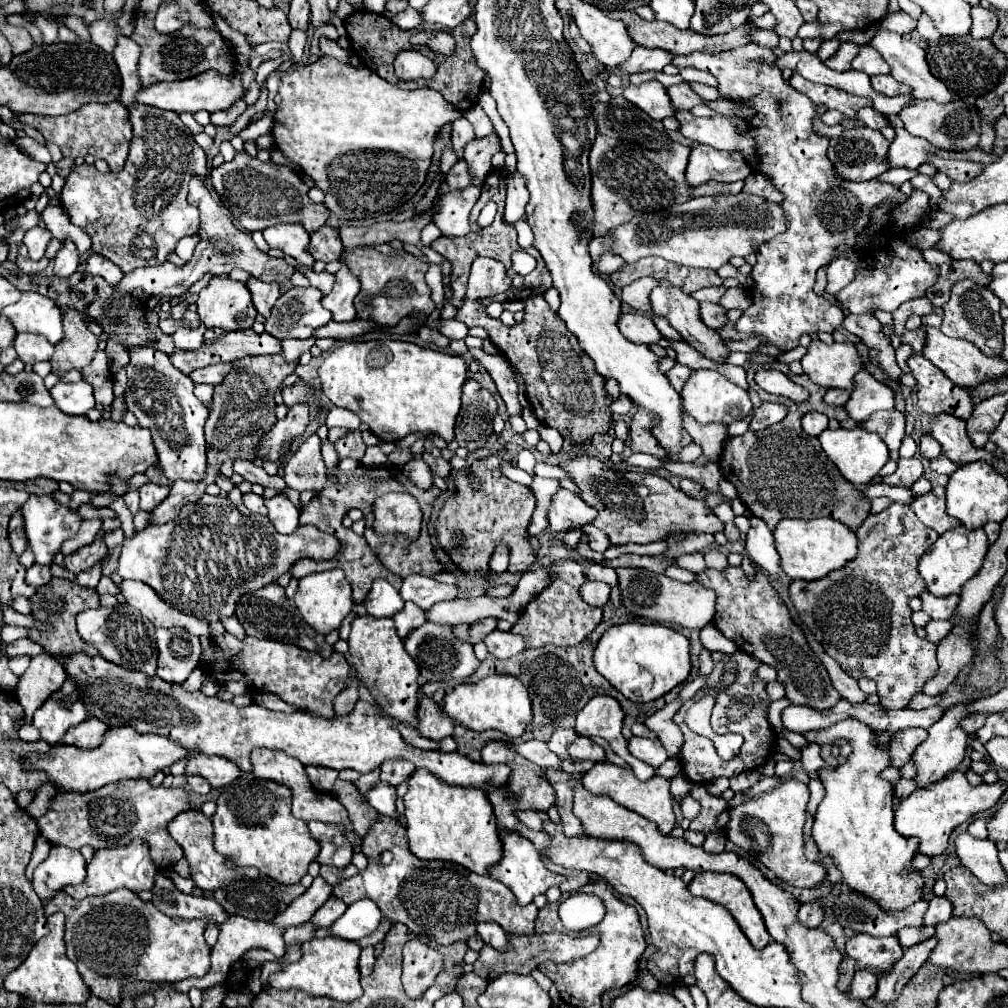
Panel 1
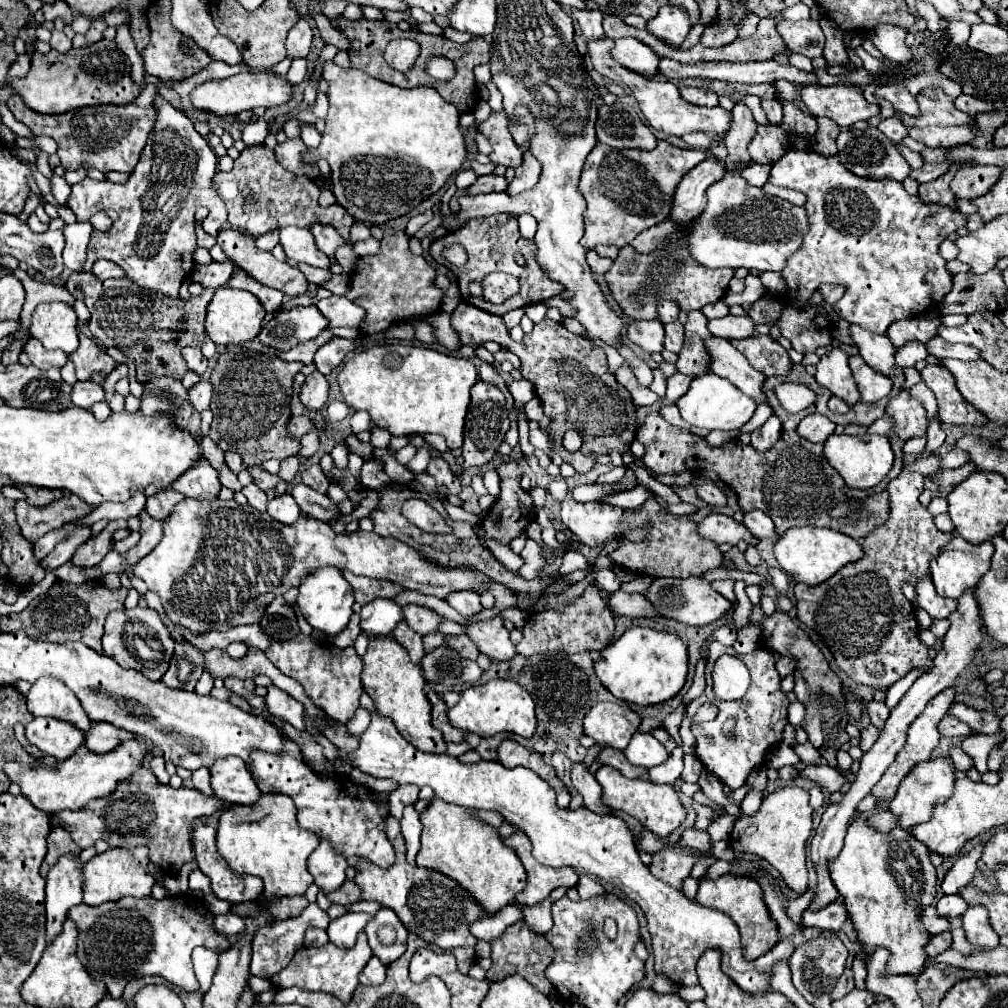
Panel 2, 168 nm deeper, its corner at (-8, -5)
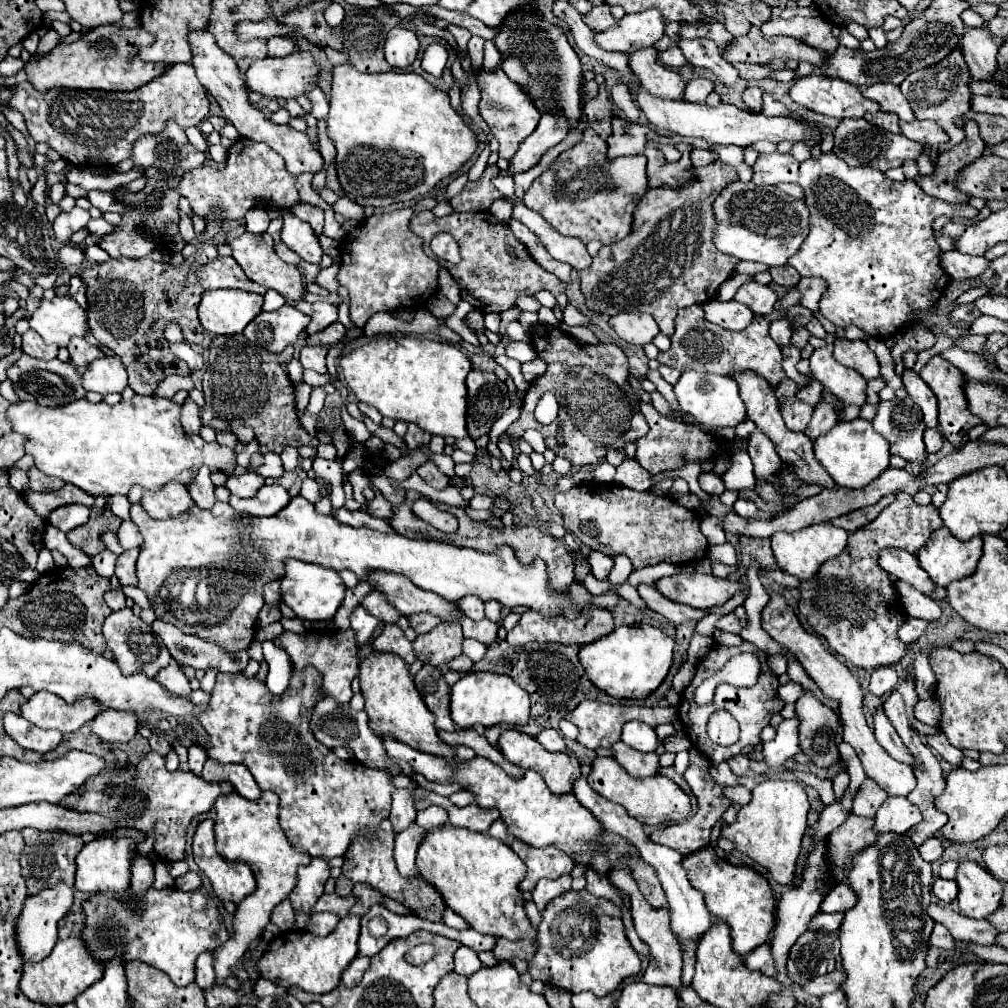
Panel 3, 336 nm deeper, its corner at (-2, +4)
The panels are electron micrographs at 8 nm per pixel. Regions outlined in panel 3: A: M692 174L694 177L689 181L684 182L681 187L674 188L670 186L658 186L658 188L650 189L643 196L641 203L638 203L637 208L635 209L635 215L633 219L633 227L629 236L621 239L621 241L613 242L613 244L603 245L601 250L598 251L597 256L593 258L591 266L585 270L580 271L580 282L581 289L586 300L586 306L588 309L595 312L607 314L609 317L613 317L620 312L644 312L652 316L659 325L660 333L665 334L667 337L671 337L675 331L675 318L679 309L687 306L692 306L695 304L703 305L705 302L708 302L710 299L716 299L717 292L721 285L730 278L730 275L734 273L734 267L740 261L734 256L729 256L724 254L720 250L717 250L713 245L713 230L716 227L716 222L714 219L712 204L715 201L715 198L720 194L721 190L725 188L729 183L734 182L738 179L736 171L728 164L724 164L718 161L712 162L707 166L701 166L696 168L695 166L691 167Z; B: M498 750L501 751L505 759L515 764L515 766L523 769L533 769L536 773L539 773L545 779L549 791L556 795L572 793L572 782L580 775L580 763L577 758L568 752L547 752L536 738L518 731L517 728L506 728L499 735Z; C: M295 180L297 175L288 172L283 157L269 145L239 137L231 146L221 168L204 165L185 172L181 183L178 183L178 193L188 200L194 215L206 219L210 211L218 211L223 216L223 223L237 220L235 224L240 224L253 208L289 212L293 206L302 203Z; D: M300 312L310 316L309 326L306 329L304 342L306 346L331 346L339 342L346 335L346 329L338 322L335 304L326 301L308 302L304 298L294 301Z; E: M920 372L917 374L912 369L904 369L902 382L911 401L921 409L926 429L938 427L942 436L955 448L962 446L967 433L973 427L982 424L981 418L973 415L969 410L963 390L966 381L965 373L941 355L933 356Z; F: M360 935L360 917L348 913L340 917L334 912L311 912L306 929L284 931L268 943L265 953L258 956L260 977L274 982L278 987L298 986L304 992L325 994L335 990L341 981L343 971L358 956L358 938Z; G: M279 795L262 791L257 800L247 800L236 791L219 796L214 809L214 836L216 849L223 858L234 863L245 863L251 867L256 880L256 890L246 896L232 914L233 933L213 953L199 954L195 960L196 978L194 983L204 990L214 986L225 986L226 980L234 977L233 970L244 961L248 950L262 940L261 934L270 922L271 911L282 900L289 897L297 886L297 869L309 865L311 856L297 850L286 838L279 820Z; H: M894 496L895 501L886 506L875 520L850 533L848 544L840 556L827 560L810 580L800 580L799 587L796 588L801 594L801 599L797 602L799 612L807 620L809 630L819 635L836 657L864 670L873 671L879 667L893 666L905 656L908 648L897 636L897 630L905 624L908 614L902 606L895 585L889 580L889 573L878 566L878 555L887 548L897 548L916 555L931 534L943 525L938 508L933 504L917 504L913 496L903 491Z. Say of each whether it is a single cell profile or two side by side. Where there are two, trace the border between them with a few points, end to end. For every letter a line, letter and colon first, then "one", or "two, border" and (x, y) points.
A: one
B: one
C: one
D: two, border (337, 321), (312, 333), (305, 331)
E: two, border (919, 374), (936, 398), (938, 426)
F: two, border (342, 917), (332, 932), (326, 935), (317, 935), (306, 929)
G: two, border (212, 953), (213, 969), (214, 985)
H: one

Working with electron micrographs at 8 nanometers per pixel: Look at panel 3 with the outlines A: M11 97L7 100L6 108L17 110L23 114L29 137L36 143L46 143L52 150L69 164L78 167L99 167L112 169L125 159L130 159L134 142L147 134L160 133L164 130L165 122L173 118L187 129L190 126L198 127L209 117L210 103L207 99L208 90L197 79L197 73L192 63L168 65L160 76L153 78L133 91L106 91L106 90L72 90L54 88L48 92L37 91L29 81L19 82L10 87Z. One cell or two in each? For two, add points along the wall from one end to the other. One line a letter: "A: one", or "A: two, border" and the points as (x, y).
A: one

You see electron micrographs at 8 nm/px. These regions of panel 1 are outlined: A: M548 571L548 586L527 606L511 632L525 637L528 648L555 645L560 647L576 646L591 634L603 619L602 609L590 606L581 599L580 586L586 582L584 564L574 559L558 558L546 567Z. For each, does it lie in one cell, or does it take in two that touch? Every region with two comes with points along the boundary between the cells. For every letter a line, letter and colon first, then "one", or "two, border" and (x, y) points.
A: one

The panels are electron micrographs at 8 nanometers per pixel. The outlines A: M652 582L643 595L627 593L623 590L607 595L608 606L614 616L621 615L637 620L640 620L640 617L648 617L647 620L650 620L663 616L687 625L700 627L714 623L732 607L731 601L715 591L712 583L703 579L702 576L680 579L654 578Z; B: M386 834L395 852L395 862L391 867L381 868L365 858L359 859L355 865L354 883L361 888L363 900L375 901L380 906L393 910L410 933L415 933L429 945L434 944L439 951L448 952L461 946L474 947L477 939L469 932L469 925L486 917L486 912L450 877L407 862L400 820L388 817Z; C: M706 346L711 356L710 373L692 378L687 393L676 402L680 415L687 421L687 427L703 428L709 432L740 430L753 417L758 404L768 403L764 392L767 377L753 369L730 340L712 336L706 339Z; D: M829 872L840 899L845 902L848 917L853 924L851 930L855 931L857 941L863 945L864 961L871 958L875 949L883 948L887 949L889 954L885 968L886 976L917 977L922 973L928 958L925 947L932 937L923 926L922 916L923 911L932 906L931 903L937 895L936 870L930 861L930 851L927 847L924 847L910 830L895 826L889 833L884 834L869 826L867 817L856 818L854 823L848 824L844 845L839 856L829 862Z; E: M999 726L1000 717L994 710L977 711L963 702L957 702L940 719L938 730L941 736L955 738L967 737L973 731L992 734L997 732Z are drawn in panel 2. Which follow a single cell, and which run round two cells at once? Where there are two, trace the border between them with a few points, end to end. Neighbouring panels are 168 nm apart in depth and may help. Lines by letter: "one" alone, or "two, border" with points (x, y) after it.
A: two, border (644, 593), (652, 604), (660, 615)
B: one
C: two, border (710, 372), (732, 382), (757, 404)
D: one
E: two, border (949, 712), (962, 720), (972, 731)

